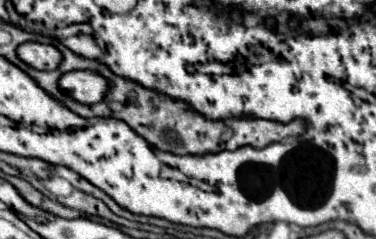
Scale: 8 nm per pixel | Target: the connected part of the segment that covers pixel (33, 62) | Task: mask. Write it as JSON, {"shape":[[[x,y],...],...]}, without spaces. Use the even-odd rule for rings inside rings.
{"shape":[[[26,42],[18,48],[18,56],[30,64],[36,70],[56,70],[60,66],[60,50],[52,44],[40,44],[40,42]]]}

